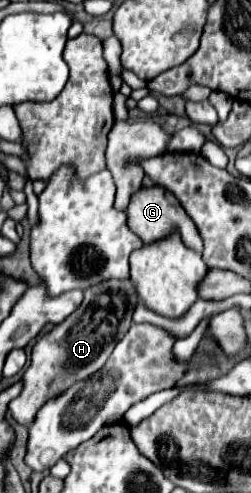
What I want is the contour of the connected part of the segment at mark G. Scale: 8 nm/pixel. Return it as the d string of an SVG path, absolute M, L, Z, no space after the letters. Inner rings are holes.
M149 188L149 190L139 190L135 194L135 200L131 200L129 208L127 208L127 224L129 228L143 240L143 244L153 244L159 242L171 234L179 234L183 244L195 252L203 252L203 240L199 236L199 230L195 228L193 220L187 216L187 212L183 210L183 206L179 204L179 200L175 200L175 196L171 196L171 192L167 192L165 188Z

